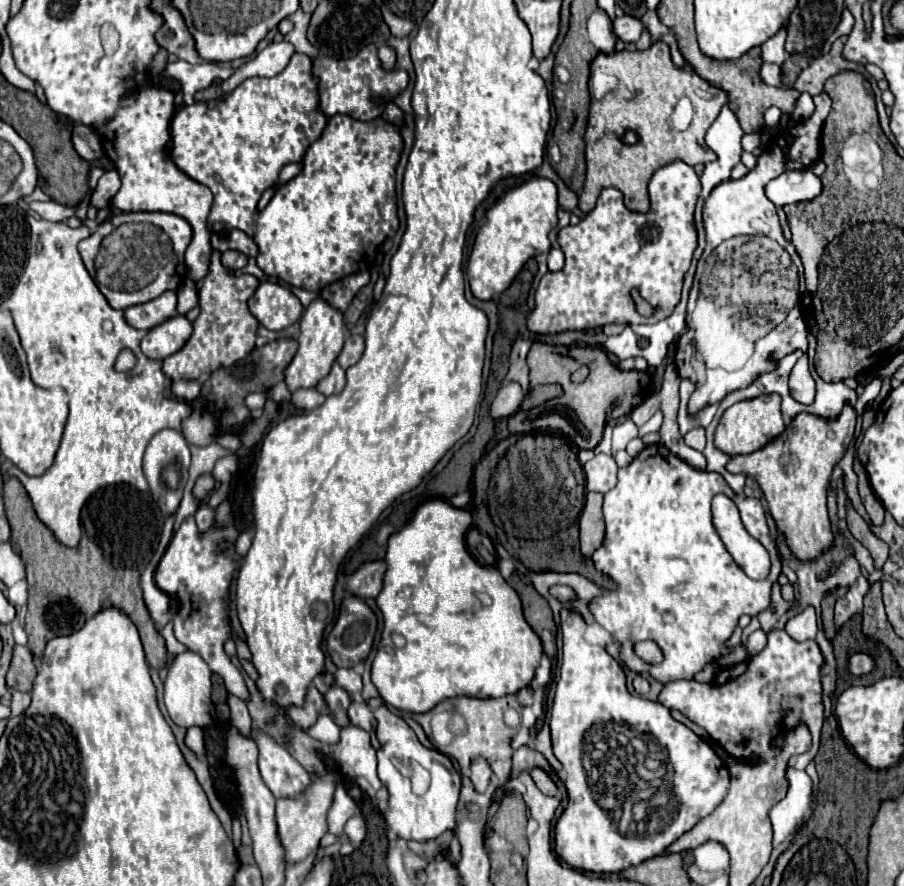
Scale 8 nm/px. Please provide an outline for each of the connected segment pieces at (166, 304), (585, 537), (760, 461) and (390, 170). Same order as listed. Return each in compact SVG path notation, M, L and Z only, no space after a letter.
M163 292L163 296L149 300L145 304L137 304L125 310L125 320L133 328L151 330L165 320L177 316L177 294L175 292Z
M587 492L585 496L585 508L579 520L581 528L581 552L583 556L591 556L605 538L605 522L603 522L603 494L599 492Z
M845 406L841 418L823 420L813 414L799 414L791 426L759 452L733 456L727 462L731 474L753 476L761 486L769 512L779 532L783 532L791 554L799 560L815 560L835 544L827 514L827 484L835 464L843 458L855 430L855 410Z
M345 114L331 116L323 136L307 150L301 174L289 184L281 186L255 224L255 242L259 246L257 266L273 278L289 286L319 292L331 282L363 270L375 258L377 246L395 234L397 218L397 190L395 166L403 150L399 128L383 118L361 122Z

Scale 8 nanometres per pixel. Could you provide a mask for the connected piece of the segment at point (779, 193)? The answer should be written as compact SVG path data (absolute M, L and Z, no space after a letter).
M809 168L787 170L769 182L765 192L775 206L785 206L785 204L811 200L819 196L821 180Z

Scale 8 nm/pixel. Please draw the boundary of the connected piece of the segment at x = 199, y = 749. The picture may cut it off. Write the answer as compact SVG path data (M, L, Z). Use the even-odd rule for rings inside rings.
M189 728L185 736L185 744L197 754L203 756L203 730L201 728Z

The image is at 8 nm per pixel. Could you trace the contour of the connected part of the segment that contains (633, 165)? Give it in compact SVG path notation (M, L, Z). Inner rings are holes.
M659 40L643 52L623 50L615 54L599 54L591 64L590 73L598 75L595 78L604 74L617 76L619 88L613 94L607 94L601 102L591 102L585 132L586 180L583 194L579 196L581 212L591 212L599 192L609 186L623 192L625 206L631 212L647 212L647 182L657 168L675 160L683 160L689 166L715 160L715 152L707 148L703 138L715 116L719 116L727 94L705 82L695 72L675 68L665 42ZM681 96L691 100L693 120L687 130L677 132L671 126L671 112Z

